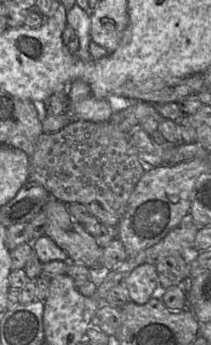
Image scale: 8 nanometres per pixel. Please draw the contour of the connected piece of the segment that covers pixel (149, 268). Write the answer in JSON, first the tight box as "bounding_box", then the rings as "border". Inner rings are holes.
{"bounding_box":[123,264,159,305],"border":[[[142,264],[136,267],[123,281],[130,301],[142,305],[159,294],[159,277],[156,265]]]}

